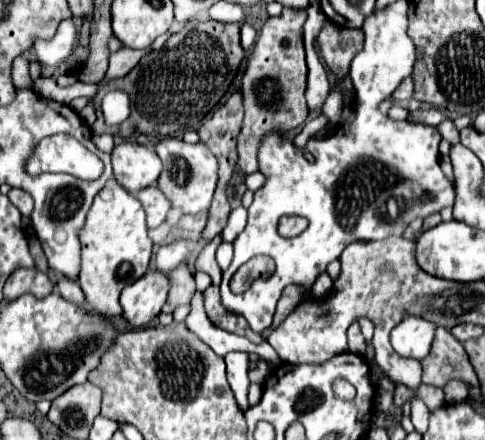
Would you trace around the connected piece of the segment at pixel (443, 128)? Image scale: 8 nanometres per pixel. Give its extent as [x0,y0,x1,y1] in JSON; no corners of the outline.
[437,121,461,145]

